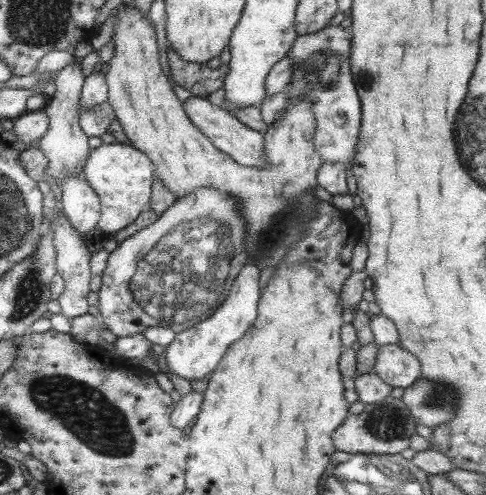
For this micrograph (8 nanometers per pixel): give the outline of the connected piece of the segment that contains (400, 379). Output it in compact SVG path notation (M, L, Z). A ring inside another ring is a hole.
M397 343L377 347L373 372L392 388L407 388L420 376L420 364Z

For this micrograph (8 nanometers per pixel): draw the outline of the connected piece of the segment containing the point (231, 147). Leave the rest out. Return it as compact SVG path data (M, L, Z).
M189 95L183 101L183 104L185 104L185 112L188 114L188 118L191 118L192 123L212 141L212 144L217 149L227 154L237 164L245 165L246 167L267 167L267 160L263 158L265 152L262 133L257 132L256 129L250 129L248 125L238 121L227 110L209 103L206 98Z

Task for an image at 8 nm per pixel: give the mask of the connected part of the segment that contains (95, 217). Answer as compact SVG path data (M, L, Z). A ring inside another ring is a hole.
M82 170L65 176L60 188L59 210L79 235L86 236L100 219L100 198L83 179Z

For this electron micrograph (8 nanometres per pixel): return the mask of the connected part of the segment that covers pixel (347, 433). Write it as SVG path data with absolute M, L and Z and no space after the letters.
M387 395L382 401L364 405L358 414L350 414L333 431L333 444L339 452L369 455L394 455L409 448L416 422L400 398Z

